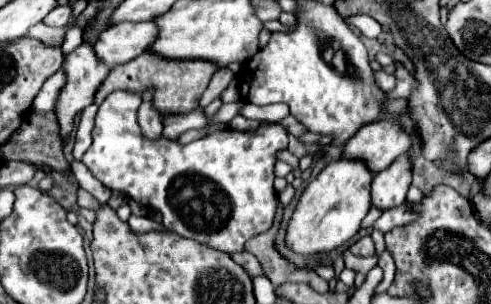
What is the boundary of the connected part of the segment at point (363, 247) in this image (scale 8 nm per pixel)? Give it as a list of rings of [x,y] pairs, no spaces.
[[[363,236],[363,238],[359,238],[355,244],[351,244],[349,250],[351,250],[351,254],[355,254],[355,256],[373,256],[373,254],[375,254],[371,236]]]

